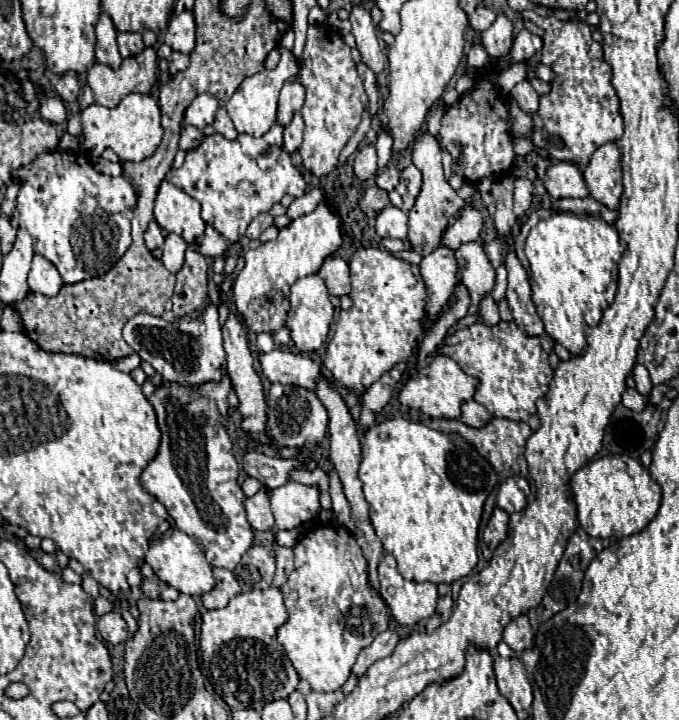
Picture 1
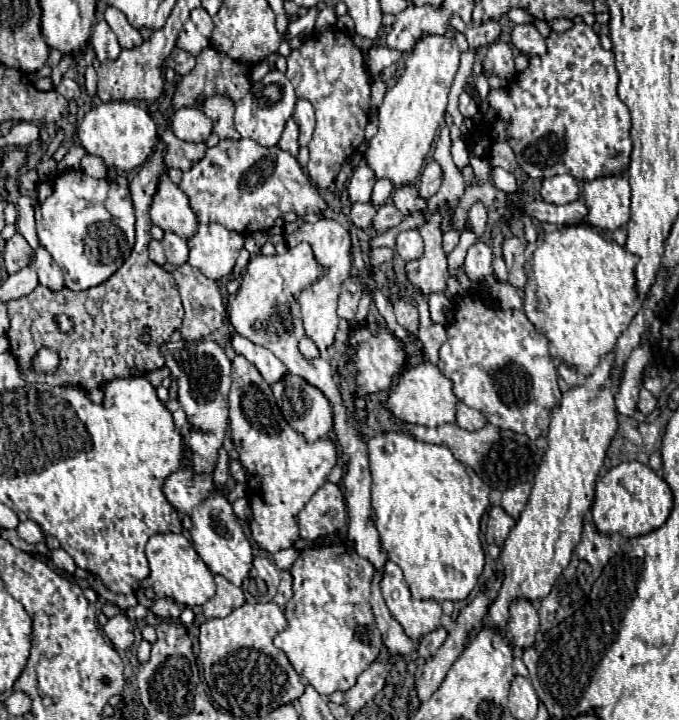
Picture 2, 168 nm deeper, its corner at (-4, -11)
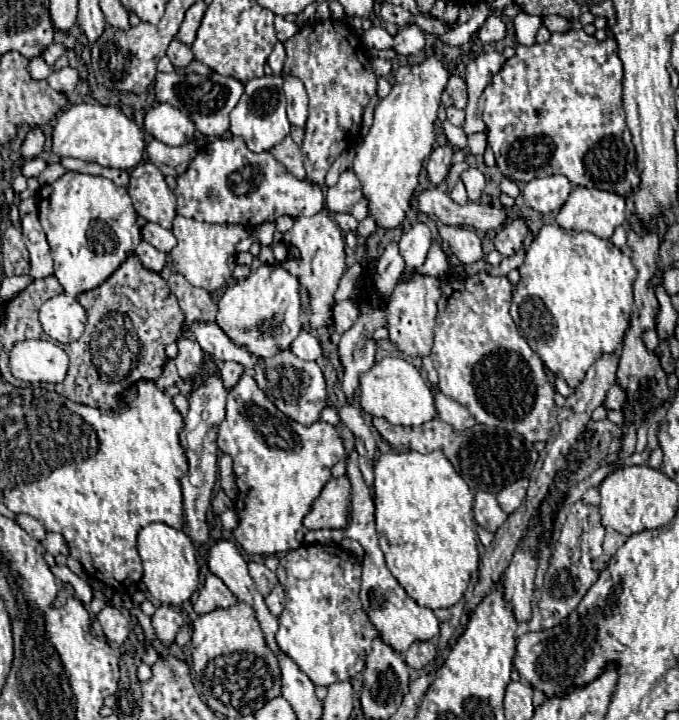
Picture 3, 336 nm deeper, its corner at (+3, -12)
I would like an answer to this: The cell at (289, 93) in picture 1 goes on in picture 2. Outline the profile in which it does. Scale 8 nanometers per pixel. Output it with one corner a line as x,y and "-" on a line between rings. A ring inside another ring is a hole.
289,117
289,121
285,123
283,135
281,135
281,139
279,139
277,145
297,157
297,151
299,151
299,145
297,145
297,123
295,123
293,117

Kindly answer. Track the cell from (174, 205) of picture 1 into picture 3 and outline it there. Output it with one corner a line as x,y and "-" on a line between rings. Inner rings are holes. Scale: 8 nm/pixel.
142,162
130,170
128,194
134,210
148,222
172,228
176,216
176,198
168,188
162,172
152,162

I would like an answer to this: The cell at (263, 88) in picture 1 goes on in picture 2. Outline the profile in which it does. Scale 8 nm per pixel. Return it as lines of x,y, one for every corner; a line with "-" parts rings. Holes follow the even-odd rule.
279,71
267,73
261,81
253,83
251,91
235,105
235,129
243,139
253,139
263,147
273,147
281,137
285,121
291,117
295,109
295,103
297,103
295,91
285,73

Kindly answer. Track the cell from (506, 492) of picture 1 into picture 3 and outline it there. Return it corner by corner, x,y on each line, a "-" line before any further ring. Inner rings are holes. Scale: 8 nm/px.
528,478
526,480
516,480
514,484
510,484
510,486
506,486
496,498
498,498
498,502
500,502
500,508
504,510
504,512
514,512
520,504
522,504
522,500
524,500
524,496
526,496
526,488
528,488

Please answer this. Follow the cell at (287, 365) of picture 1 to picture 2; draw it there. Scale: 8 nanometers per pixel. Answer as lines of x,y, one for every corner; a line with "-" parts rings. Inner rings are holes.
233,335
231,343
233,343
237,353
241,353
247,361
251,361
257,367
257,371
261,373
261,377
269,385
277,383
277,379
283,379
289,373
289,369
269,349
265,349
261,345
255,345
241,335

